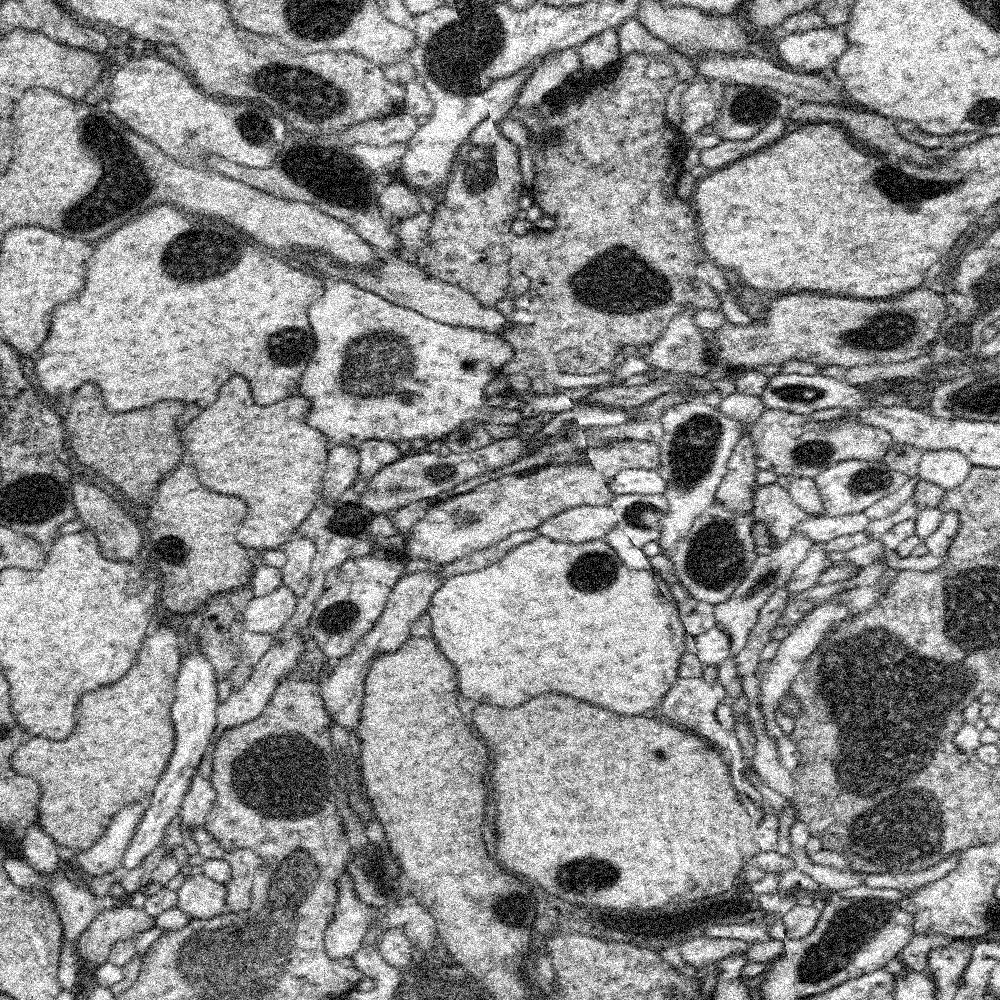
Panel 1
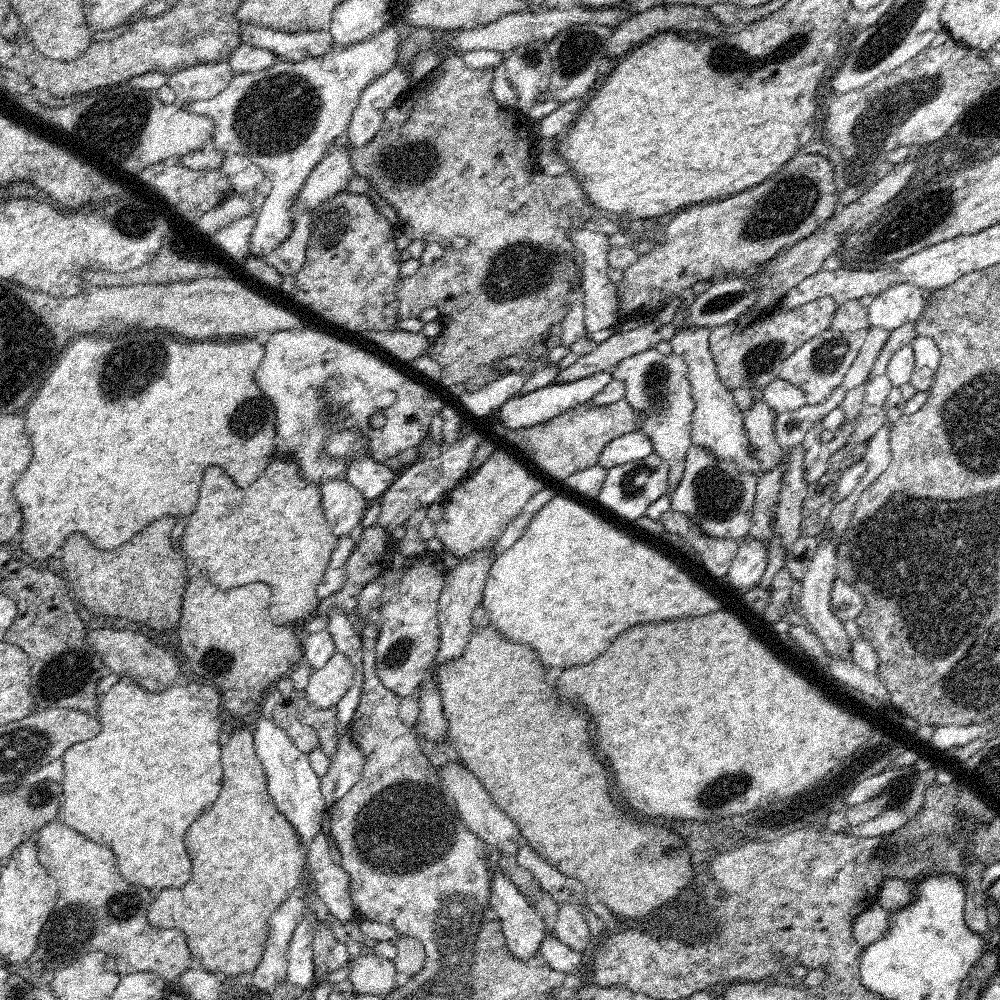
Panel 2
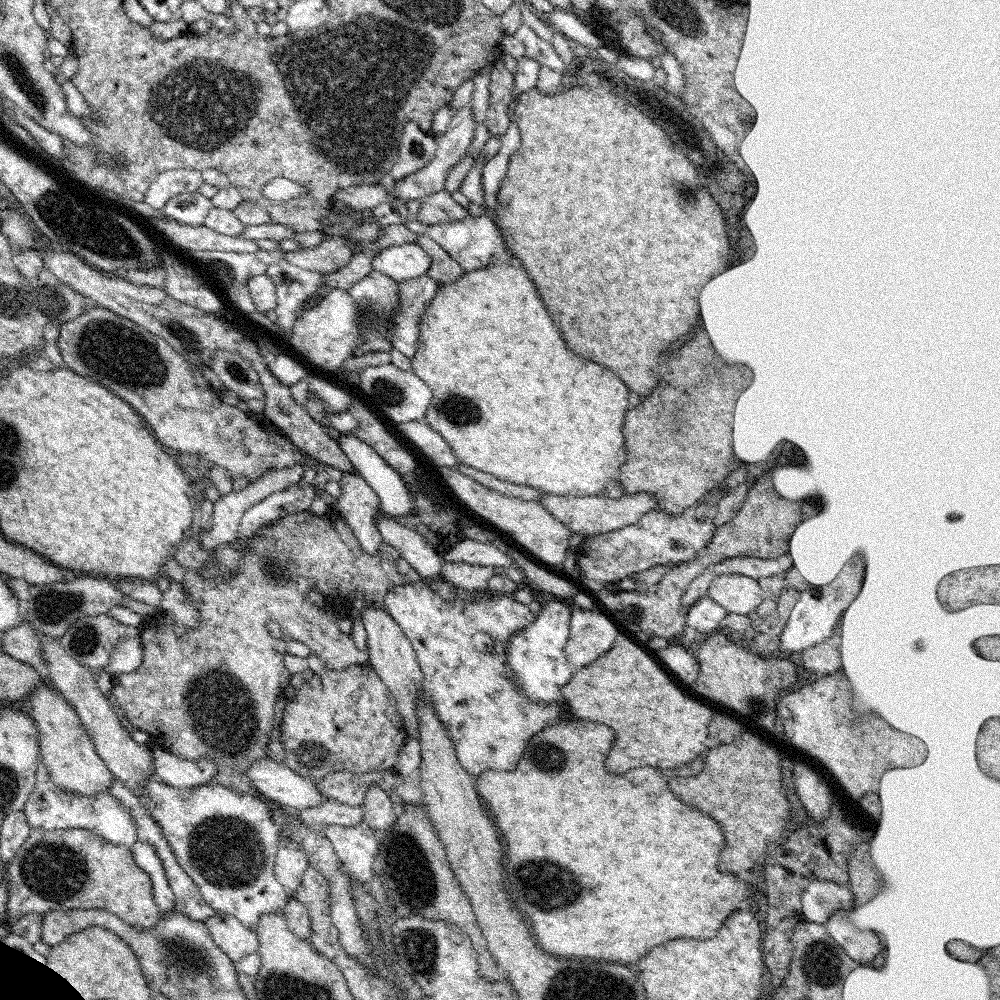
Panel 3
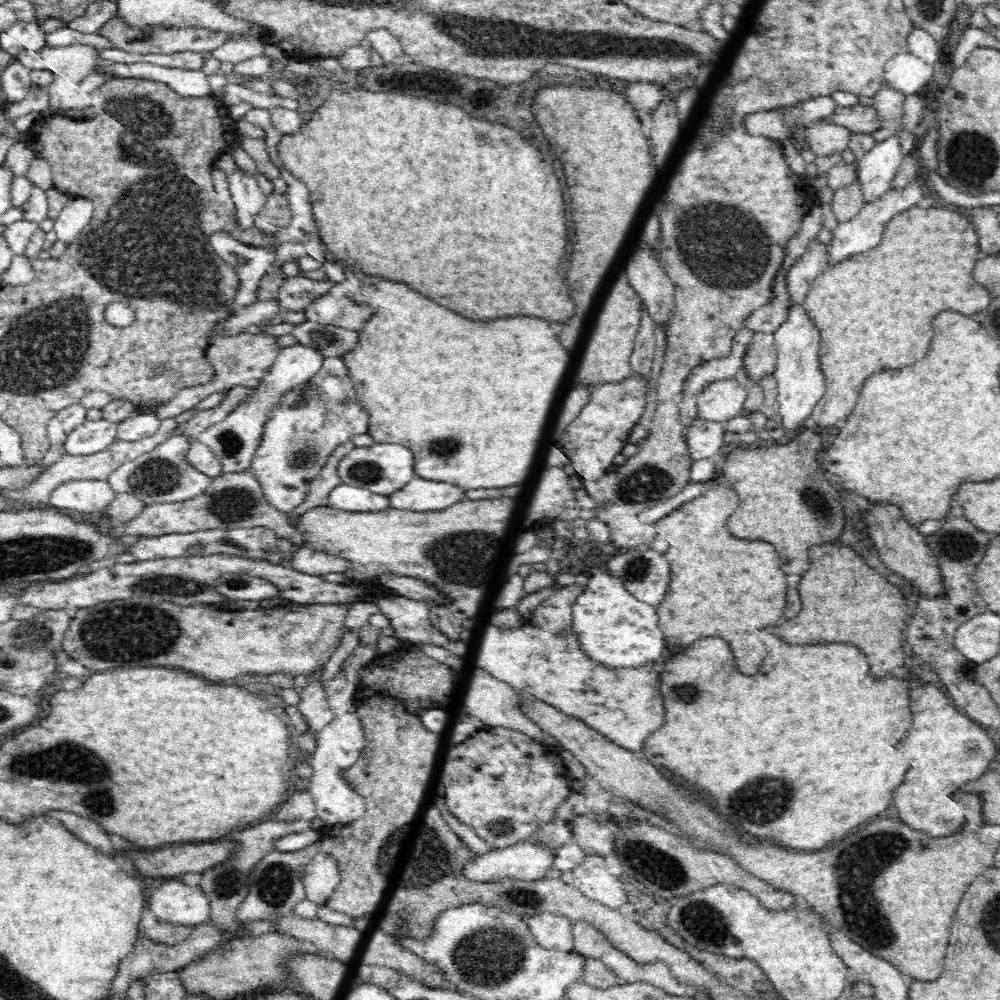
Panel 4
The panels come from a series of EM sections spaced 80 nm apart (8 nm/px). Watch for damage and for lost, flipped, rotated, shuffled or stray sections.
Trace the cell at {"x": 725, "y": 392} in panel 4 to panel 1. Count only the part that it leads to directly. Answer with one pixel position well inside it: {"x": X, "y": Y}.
{"x": 267, "y": 614}

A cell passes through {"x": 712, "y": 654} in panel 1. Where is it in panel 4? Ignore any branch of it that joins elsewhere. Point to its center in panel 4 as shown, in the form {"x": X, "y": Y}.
{"x": 234, "y": 440}

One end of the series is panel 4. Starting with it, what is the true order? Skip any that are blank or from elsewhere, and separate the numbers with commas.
4, 3, 2, 1

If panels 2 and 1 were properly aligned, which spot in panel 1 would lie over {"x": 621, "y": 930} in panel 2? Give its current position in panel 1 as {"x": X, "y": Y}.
{"x": 437, "y": 956}

